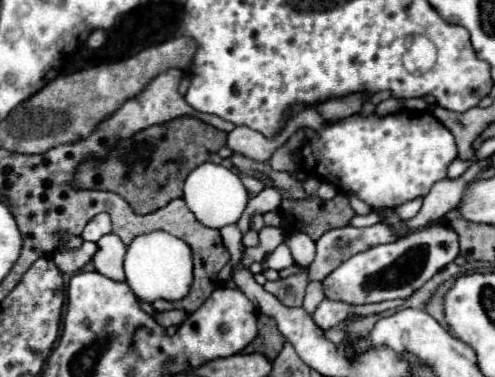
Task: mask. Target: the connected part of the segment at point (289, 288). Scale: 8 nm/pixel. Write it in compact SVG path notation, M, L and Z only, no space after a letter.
M302 269L300 275L292 275L292 277L278 281L268 281L264 285L264 289L270 291L272 295L276 295L288 307L302 307L306 285L308 285L306 269Z

